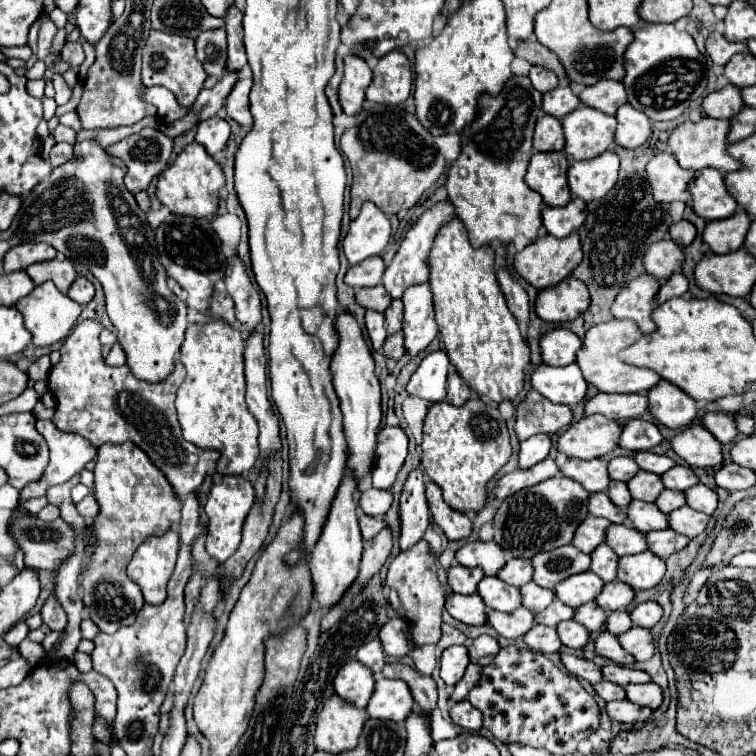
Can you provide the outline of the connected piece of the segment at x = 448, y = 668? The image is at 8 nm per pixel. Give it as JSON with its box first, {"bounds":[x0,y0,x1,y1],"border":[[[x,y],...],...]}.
{"bounds":[441,646,469,688],"border":[[[465,646],[447,648],[441,656],[441,678],[443,678],[443,682],[449,688],[455,686],[463,678],[467,664],[469,664],[469,656],[467,656]]]}

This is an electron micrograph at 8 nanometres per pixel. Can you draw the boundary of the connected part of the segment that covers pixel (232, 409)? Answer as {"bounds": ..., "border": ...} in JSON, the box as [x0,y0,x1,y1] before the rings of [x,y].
{"bounds":[177,320,259,474],"border":[[[221,320],[209,324],[191,324],[181,346],[181,362],[187,370],[185,382],[177,390],[177,414],[185,440],[205,450],[217,450],[217,472],[247,474],[255,468],[259,456],[257,422],[245,406],[245,374],[243,374],[245,340],[241,334]]]}

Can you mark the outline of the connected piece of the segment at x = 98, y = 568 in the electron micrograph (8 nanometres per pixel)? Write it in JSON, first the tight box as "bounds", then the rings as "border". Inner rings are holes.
{"bounds":[83,442,183,634],"border":[[[123,442],[123,446],[103,444],[95,460],[95,498],[101,506],[99,516],[93,522],[93,536],[97,538],[95,550],[91,552],[91,566],[83,574],[83,602],[89,610],[91,620],[105,634],[113,634],[123,626],[135,622],[137,612],[143,608],[141,588],[129,580],[127,564],[133,552],[147,536],[165,534],[181,518],[183,502],[175,494],[173,486],[163,478],[163,472],[135,446]]]}

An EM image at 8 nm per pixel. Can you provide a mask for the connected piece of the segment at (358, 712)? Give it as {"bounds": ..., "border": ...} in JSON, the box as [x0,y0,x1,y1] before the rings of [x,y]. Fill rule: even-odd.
{"bounds":[315,694,367,754],"border":[[[337,694],[327,698],[323,710],[317,716],[315,728],[317,750],[325,750],[331,754],[353,750],[357,746],[357,738],[363,732],[365,722],[367,722],[365,708],[351,706],[351,702],[343,702],[343,698],[339,698]]]}

